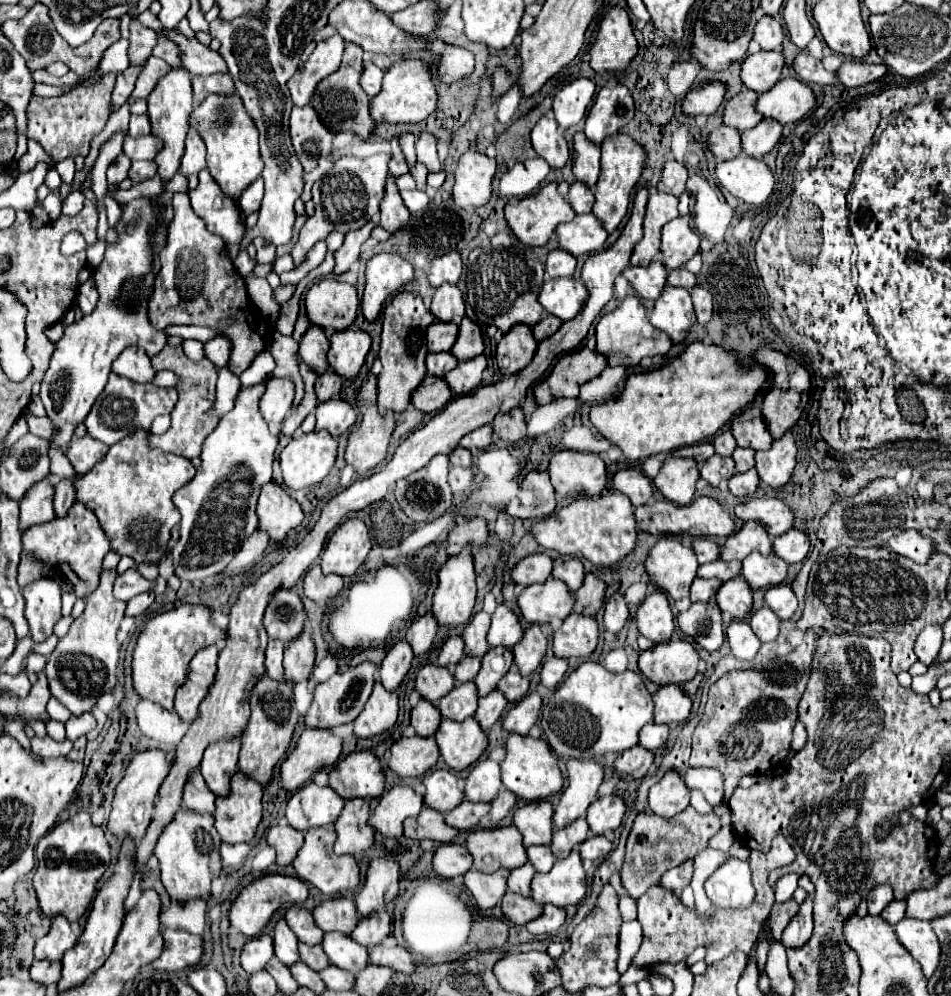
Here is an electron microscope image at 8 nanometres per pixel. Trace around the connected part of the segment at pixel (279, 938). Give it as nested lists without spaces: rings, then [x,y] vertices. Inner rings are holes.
[[[280,920],[274,926],[274,952],[276,958],[280,962],[284,962],[286,966],[294,966],[296,962],[300,962],[300,954],[298,954],[298,938],[296,934],[288,928],[286,920]]]

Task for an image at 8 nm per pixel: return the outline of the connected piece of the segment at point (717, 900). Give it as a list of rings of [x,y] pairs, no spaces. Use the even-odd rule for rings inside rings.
[[[730,858],[726,864],[722,864],[706,880],[704,888],[716,908],[748,908],[756,896],[748,862],[736,858]]]

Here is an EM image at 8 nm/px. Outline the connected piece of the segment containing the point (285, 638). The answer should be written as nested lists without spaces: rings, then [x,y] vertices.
[[[278,590],[274,594],[274,598],[272,598],[272,602],[268,604],[266,614],[264,614],[264,626],[266,626],[268,636],[270,638],[278,638],[284,644],[296,640],[304,632],[306,622],[308,622],[308,612],[306,612],[300,596],[296,594],[296,590]]]

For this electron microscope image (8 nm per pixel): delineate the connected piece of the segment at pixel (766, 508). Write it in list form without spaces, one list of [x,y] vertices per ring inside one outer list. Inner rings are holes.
[[[750,498],[746,504],[738,504],[734,512],[744,522],[756,520],[764,524],[772,540],[786,534],[794,526],[792,508],[780,498]]]

